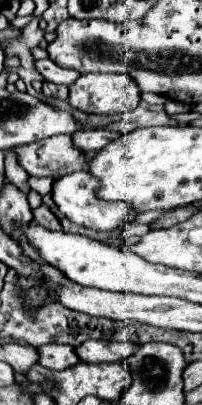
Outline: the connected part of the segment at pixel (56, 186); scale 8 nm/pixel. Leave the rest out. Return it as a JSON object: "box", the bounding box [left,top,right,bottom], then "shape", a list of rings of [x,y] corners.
{"box":[52,172,140,232],"shape":[[[72,172],[72,174],[66,174],[60,180],[56,180],[52,184],[52,198],[58,204],[60,212],[68,220],[72,220],[74,224],[86,226],[90,230],[110,232],[110,230],[116,230],[116,228],[126,228],[130,224],[128,220],[132,220],[132,218],[136,218],[140,214],[134,208],[130,210],[128,204],[124,204],[124,202],[100,200],[96,196],[96,180],[92,180],[92,176],[88,176],[88,172]]]}

